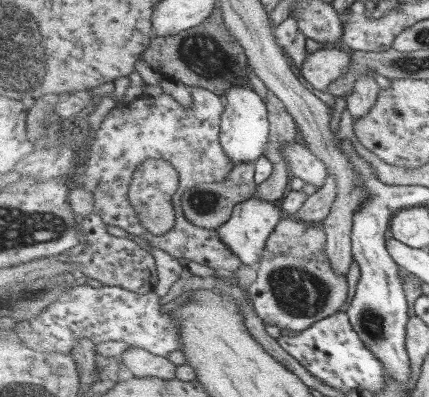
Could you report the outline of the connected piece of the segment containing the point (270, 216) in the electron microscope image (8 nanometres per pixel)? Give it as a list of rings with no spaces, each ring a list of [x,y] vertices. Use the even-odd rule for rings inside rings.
[[[253,196],[249,200],[236,204],[231,218],[223,226],[218,226],[216,230],[220,232],[223,242],[228,244],[236,255],[240,256],[245,265],[256,266],[259,265],[265,250],[267,250],[266,246],[272,232],[285,217],[280,202],[269,202]]]

